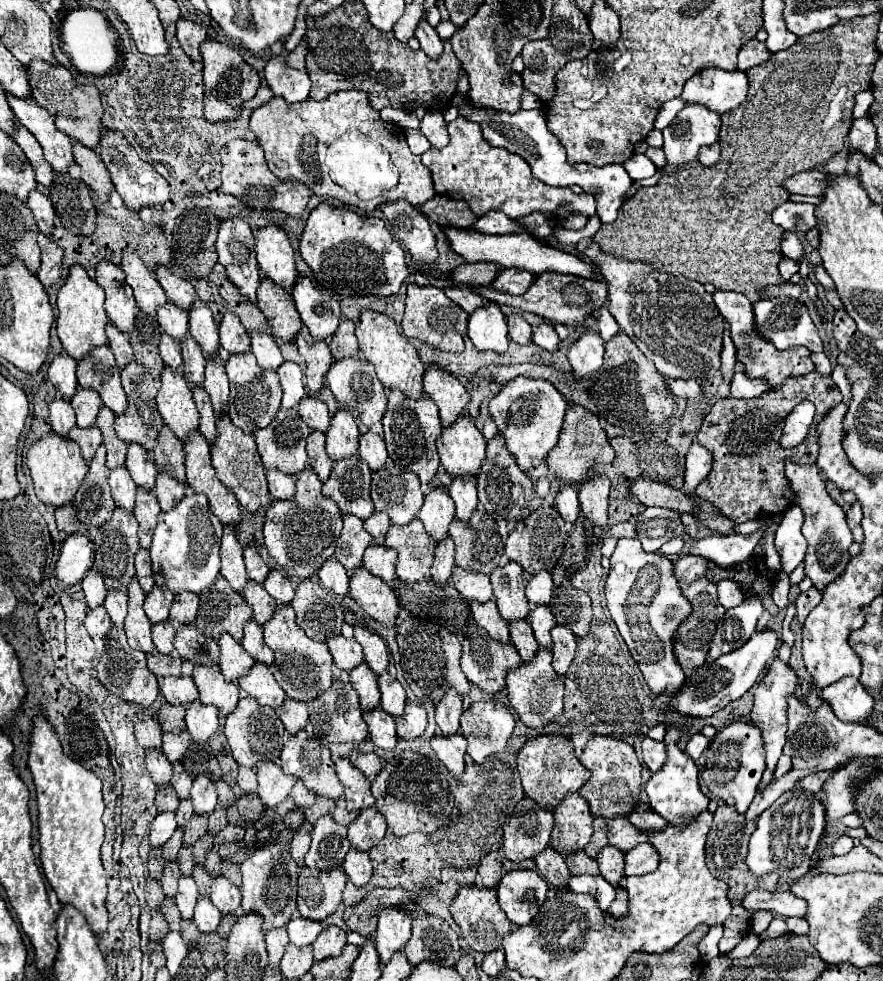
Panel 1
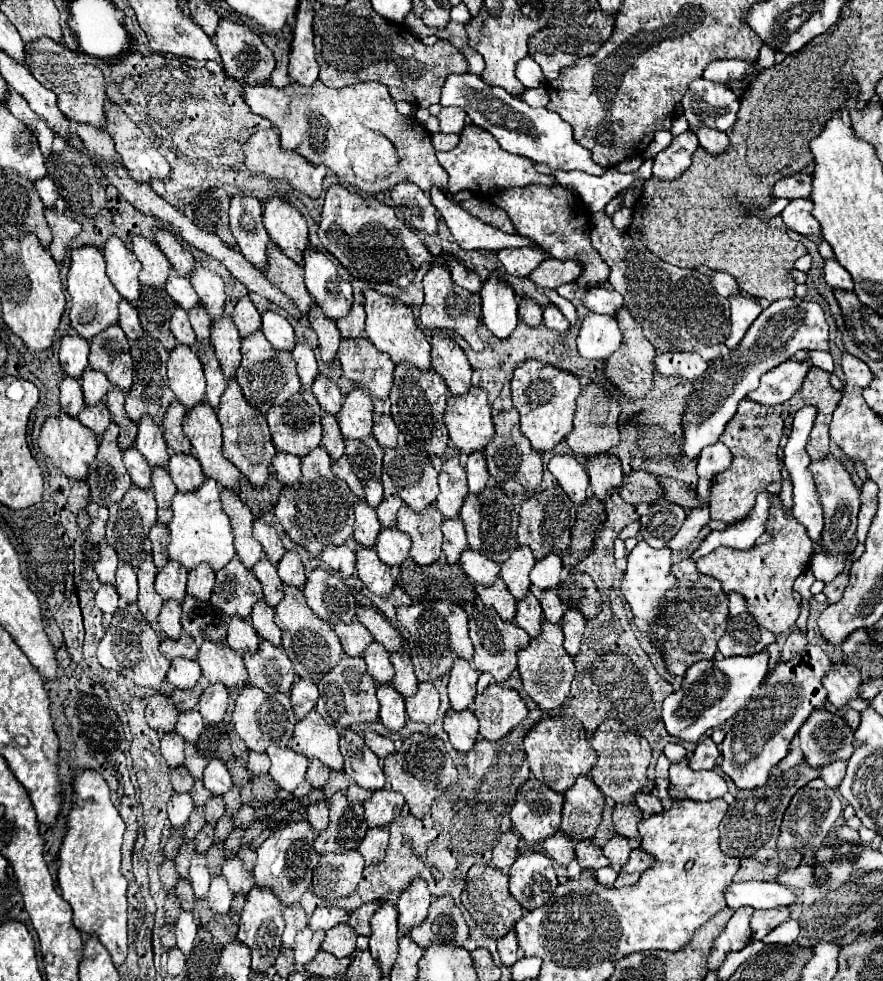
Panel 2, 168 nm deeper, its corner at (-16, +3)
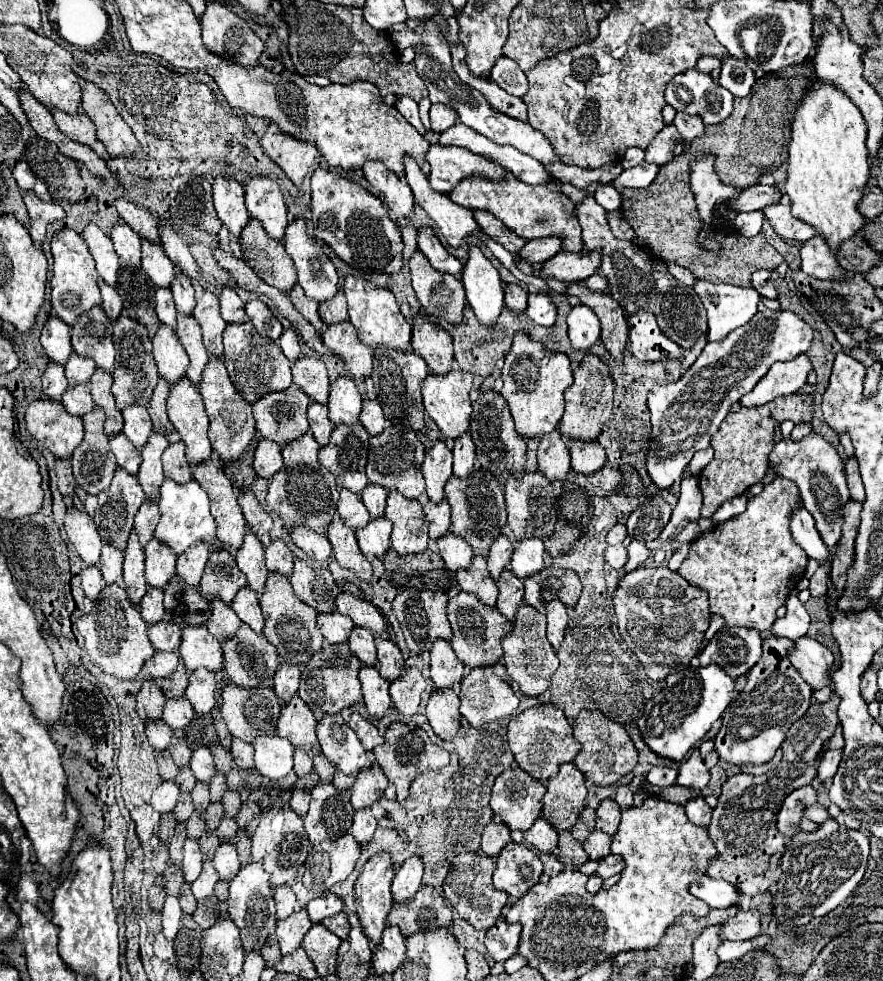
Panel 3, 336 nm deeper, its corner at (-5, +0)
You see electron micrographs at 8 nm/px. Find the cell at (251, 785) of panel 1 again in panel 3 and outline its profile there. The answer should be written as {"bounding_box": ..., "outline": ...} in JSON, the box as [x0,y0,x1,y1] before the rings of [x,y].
{"bounding_box":[231,737,253,769],"outline":[[[233,737],[233,743],[231,743],[231,755],[237,763],[237,767],[241,769],[253,769],[253,745],[251,743],[245,743],[237,737]]]}

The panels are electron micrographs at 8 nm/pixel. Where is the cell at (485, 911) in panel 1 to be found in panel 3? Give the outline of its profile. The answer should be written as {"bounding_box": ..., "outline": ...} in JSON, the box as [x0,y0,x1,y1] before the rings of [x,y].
{"bounding_box":[443,853,507,929],"outline":[[[461,853],[455,859],[451,859],[451,869],[443,881],[443,893],[449,901],[449,905],[475,929],[489,929],[501,915],[501,909],[507,903],[505,891],[497,891],[491,883],[495,861],[487,855],[477,853]]]}

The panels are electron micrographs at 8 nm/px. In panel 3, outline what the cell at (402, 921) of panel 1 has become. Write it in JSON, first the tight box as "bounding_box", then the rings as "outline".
{"bounding_box":[393,855,423,903],"outline":[[[413,855],[409,859],[405,859],[401,863],[401,867],[397,869],[395,873],[395,879],[393,879],[393,899],[403,903],[407,899],[411,899],[419,887],[421,887],[421,877],[423,877],[423,861],[421,857]]]}

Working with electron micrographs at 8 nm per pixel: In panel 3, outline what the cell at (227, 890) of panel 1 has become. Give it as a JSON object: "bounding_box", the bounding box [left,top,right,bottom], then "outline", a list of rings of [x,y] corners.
{"bounding_box":[213,843,241,879],"outline":[[[221,843],[215,851],[213,865],[215,865],[221,879],[233,879],[233,875],[237,875],[237,869],[241,867],[235,845],[233,843]]]}

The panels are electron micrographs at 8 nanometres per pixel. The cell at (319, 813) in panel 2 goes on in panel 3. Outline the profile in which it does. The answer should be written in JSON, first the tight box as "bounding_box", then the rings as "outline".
{"bounding_box":[289,789,311,817],"outline":[[[295,789],[293,795],[291,795],[289,805],[293,807],[293,811],[295,811],[297,815],[303,817],[303,815],[307,813],[307,809],[309,809],[309,799],[311,799],[309,789]]]}

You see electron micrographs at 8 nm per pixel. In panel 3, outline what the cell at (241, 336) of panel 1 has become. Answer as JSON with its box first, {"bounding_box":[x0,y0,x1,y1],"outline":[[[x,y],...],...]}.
{"bounding_box":[219,287,243,323],"outline":[[[229,287],[229,295],[219,295],[219,301],[221,301],[221,315],[227,323],[243,323],[243,301],[239,299],[237,293],[233,293],[233,289]]]}

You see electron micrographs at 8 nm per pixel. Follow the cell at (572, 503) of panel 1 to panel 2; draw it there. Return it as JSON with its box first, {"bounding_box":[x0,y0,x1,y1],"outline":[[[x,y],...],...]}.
{"bounding_box":[548,454,590,504],"outline":[[[562,454],[562,456],[554,456],[548,462],[548,470],[556,476],[556,480],[560,482],[562,490],[568,494],[568,498],[576,504],[584,504],[586,502],[586,490],[590,486],[586,468],[582,464],[576,462],[574,456]]]}

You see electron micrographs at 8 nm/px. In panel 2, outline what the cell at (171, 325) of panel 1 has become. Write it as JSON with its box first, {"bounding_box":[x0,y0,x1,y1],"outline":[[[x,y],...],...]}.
{"bounding_box":[166,270,200,312],"outline":[[[172,270],[170,276],[168,276],[166,292],[168,292],[170,298],[172,298],[180,308],[184,308],[186,312],[190,312],[192,308],[198,308],[198,304],[200,304],[200,300],[198,300],[198,296],[196,296],[196,292],[194,292],[190,280],[178,276],[174,270]]]}

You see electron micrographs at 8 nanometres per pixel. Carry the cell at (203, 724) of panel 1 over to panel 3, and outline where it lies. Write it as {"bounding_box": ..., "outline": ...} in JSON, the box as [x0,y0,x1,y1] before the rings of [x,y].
{"bounding_box":[185,669,215,713],"outline":[[[197,669],[189,675],[185,697],[197,713],[209,713],[215,705],[215,675],[207,669]]]}

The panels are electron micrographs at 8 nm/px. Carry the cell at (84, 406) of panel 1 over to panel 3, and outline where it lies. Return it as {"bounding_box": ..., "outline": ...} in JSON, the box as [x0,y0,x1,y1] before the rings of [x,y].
{"bounding_box":[65,353,95,387],"outline":[[[71,353],[69,359],[67,359],[67,363],[65,363],[65,377],[67,377],[67,381],[69,381],[71,387],[87,383],[89,377],[93,375],[93,371],[95,371],[93,359],[77,355],[77,353]]]}

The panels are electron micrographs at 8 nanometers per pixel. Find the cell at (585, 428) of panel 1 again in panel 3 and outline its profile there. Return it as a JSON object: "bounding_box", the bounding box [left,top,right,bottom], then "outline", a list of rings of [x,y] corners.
{"bounding_box":[559,353,615,441],"outline":[[[587,353],[573,375],[575,375],[573,385],[565,389],[565,413],[563,413],[559,431],[565,437],[577,437],[583,441],[585,439],[597,439],[601,427],[611,417],[611,409],[613,409],[615,383],[611,379],[609,365],[603,363],[597,355]]]}

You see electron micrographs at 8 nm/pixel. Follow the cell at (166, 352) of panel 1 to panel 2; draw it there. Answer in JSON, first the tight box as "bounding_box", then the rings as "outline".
{"bounding_box":[170,308,196,348],"outline":[[[182,308],[174,310],[172,320],[170,320],[170,330],[172,330],[172,334],[176,336],[176,340],[180,344],[186,344],[190,348],[196,346],[196,334],[192,332],[192,326],[188,322],[188,314]]]}

